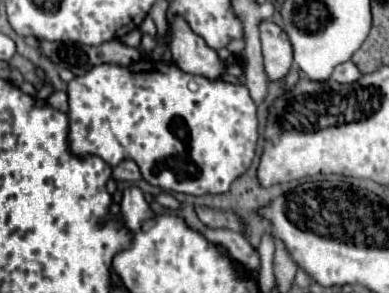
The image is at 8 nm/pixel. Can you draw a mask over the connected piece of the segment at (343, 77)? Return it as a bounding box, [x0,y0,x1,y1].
[332,62,360,82]

